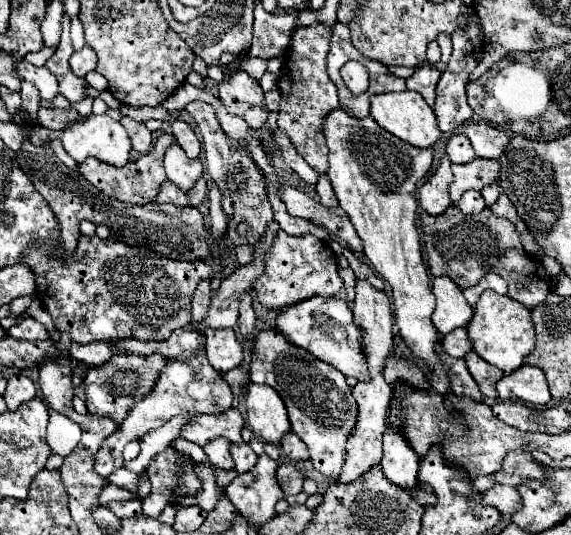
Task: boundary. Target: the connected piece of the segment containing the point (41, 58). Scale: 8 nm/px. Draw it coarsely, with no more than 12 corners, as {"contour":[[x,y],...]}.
{"contour":[[44,45],[38,53],[24,59],[32,65],[44,65],[56,47]]}

